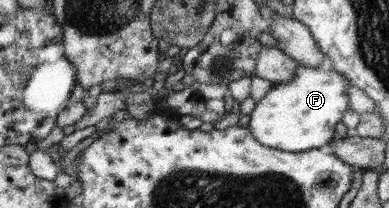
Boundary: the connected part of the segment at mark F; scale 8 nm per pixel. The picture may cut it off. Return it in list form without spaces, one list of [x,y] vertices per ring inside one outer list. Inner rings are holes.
[[[298,65],[296,76],[290,82],[273,84],[252,110],[248,128],[254,138],[270,148],[284,152],[304,152],[319,149],[334,139],[336,125],[340,124],[350,103],[346,89],[352,84],[328,65],[306,68]]]

